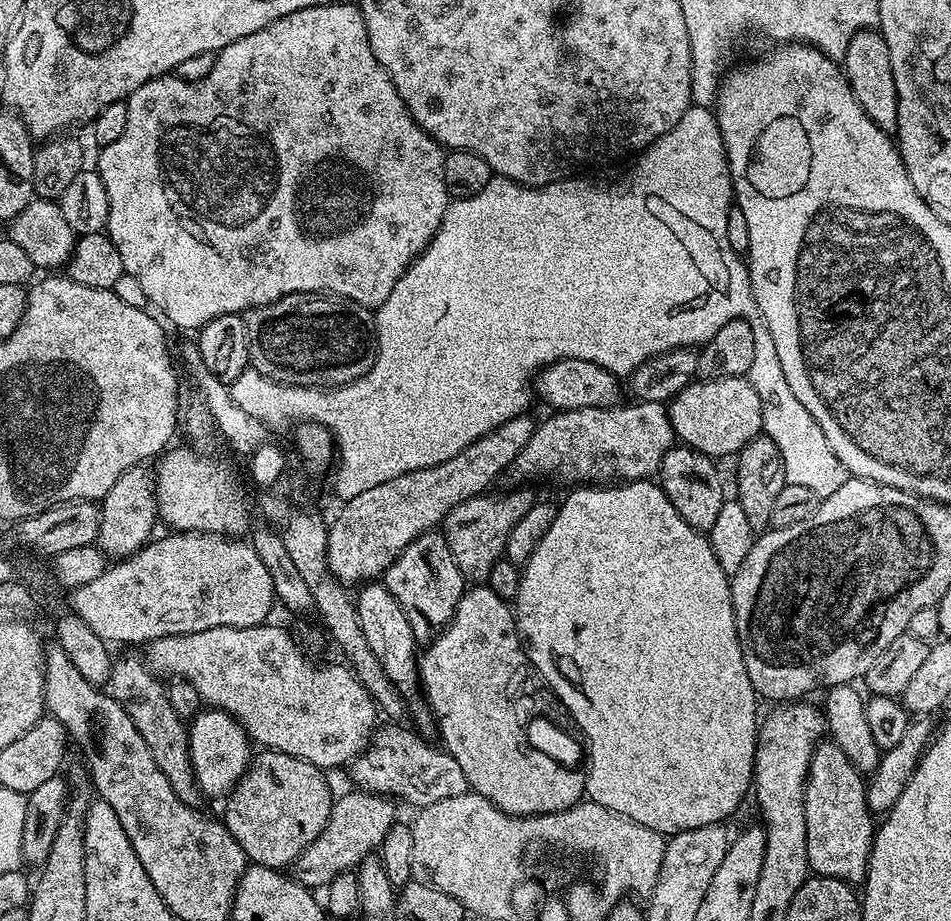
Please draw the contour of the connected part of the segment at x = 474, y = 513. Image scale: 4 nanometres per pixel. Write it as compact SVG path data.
M495 492L475 496L454 506L442 525L442 535L450 546L450 554L468 582L487 581L494 566L504 556L510 530L518 526L518 518L522 518L534 503L534 496L528 492Z

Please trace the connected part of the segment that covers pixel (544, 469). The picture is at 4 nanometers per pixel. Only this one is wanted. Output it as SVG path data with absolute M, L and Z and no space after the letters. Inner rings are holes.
M658 402L631 403L615 408L553 411L548 414L552 416L537 423L530 442L516 455L515 471L524 476L553 476L567 486L608 486L616 481L655 477L666 450L674 446L668 409Z

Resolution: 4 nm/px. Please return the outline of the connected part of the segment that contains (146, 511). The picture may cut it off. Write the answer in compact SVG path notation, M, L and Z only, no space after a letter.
M137 466L126 470L110 486L104 499L99 501L100 525L95 545L108 558L127 558L153 539L158 513L154 491L154 472L151 467Z

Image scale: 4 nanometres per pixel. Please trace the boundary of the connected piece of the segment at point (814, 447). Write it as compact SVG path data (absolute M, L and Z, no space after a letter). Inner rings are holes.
M762 322L753 323L752 329L754 366L750 366L746 379L754 386L762 402L763 435L769 436L774 446L778 446L788 483L806 486L822 498L834 494L838 486L850 479L850 474L842 466L838 454L834 454L830 442L826 442L826 434L822 434L822 426L814 422L814 414L794 398L794 390L790 390L790 382L786 382L786 374L782 374L782 362L774 347L774 338L770 338L770 330Z

